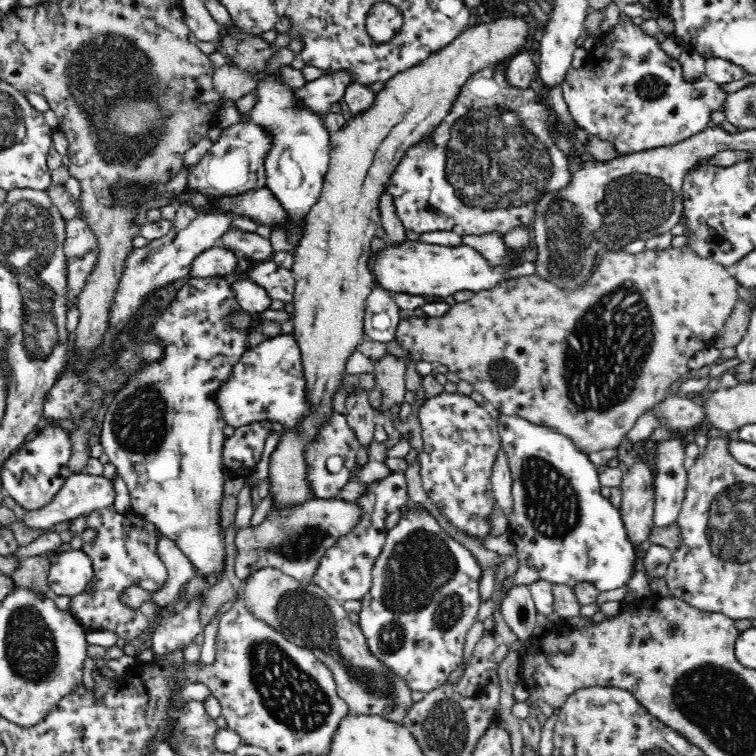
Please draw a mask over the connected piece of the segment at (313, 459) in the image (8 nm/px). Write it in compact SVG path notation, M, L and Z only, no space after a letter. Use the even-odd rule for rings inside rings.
M332 411L331 415L323 422L319 428L315 439L305 448L304 460L307 464L308 486L311 493L316 498L336 498L340 488L346 484L351 478L351 470L356 465L356 454L358 454L360 445L356 441L354 431L347 423L347 418L336 411ZM330 456L340 456L342 460L342 468L331 472L328 470L328 458Z

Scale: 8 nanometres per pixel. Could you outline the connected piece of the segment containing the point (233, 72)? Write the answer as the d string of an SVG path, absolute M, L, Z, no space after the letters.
M224 64L213 74L213 85L216 92L222 95L222 100L236 101L248 92L256 90L256 78L238 65Z

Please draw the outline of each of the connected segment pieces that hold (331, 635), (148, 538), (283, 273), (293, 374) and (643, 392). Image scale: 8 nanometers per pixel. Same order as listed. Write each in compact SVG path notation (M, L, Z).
M272 567L261 568L250 577L245 578L243 601L245 607L257 619L273 626L290 642L310 649L319 661L330 668L337 686L337 693L343 701L346 701L350 712L356 715L381 715L390 722L402 724L410 707L414 704L410 695L412 687L408 685L406 679L401 678L396 671L390 670L382 659L378 659L372 653L367 645L365 634L357 623L348 619L341 601L334 600L324 589L312 582L298 582L295 578Z
M107 504L98 511L73 519L69 530L73 532L75 539L86 528L96 530L96 538L93 542L77 542L76 544L90 557L93 591L82 592L71 597L68 610L78 623L86 631L112 630L120 638L132 640L140 636L148 626L154 612L160 610L159 604L150 600L142 603L137 609L130 609L122 602L122 592L130 586L139 586L156 594L164 588L168 578L166 565L160 560L156 543L161 537L160 530L148 519L144 520L138 514L116 514L114 508Z
M270 260L258 262L248 274L247 280L265 288L272 301L293 303L296 280L291 270L280 268L278 264Z
M281 333L250 347L242 356L233 377L218 392L218 405L221 414L224 414L225 424L234 428L270 421L294 430L310 412L306 386L300 347L294 335Z
M688 246L656 251L645 249L638 254L630 254L621 250L602 255L591 278L586 279L584 288L558 288L544 278L540 278L536 273L531 276L520 276L514 280L504 281L490 290L474 293L467 302L456 303L454 306L451 304L450 310L444 316L430 317L424 314L421 317L415 317L409 313L396 326L395 339L411 354L413 360L425 360L437 366L446 365L448 371L457 374L460 381L470 383L473 389L480 392L485 400L493 404L501 414L516 415L535 425L554 429L570 438L576 448L587 455L599 450L617 448L619 444L622 444L627 432L634 428L634 423L639 416L670 396L668 390L672 384L689 372L688 360L698 350L704 350L712 340L715 340L718 331L722 330L726 321L729 321L740 298L736 290L737 281L732 274L726 272L728 268L722 267L714 260L699 256L693 248Z

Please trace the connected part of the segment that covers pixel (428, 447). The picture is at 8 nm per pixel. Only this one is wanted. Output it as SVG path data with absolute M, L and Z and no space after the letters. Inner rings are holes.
M446 391L426 398L417 417L423 438L419 473L430 502L462 534L479 541L490 536L490 518L495 505L491 483L493 466L502 450L497 419L470 396Z

